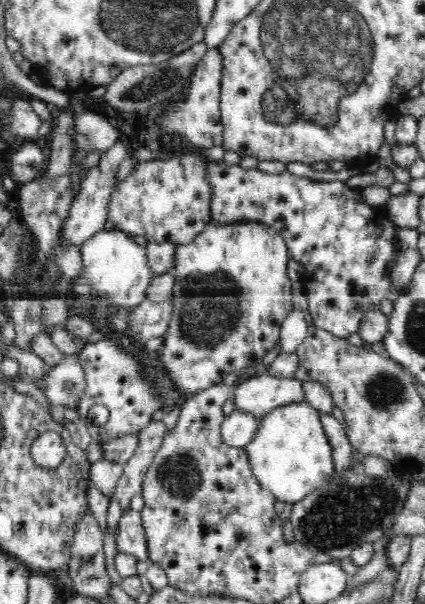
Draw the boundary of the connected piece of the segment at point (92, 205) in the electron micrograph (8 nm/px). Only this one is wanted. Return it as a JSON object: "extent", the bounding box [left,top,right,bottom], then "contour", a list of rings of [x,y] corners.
{"extent":[61,141,129,246],"contour":[[[115,141],[107,151],[101,154],[98,164],[91,169],[88,169],[87,175],[81,179],[81,191],[75,196],[71,209],[69,209],[69,217],[63,223],[61,229],[61,244],[73,244],[80,246],[84,241],[93,237],[95,233],[103,231],[107,217],[109,217],[109,199],[111,193],[115,191],[118,185],[117,173],[119,165],[129,155],[127,154],[127,145],[121,141]]]}

